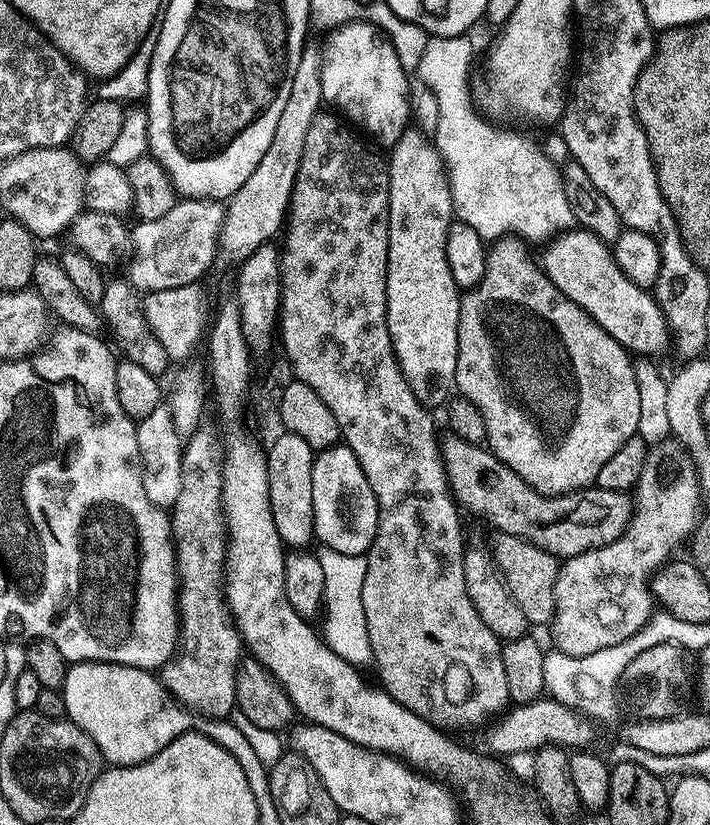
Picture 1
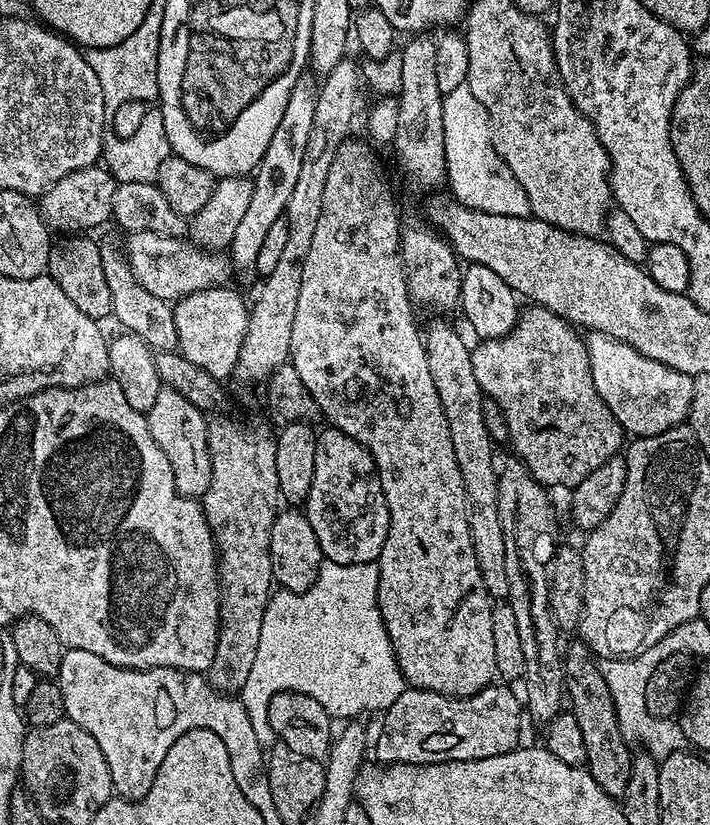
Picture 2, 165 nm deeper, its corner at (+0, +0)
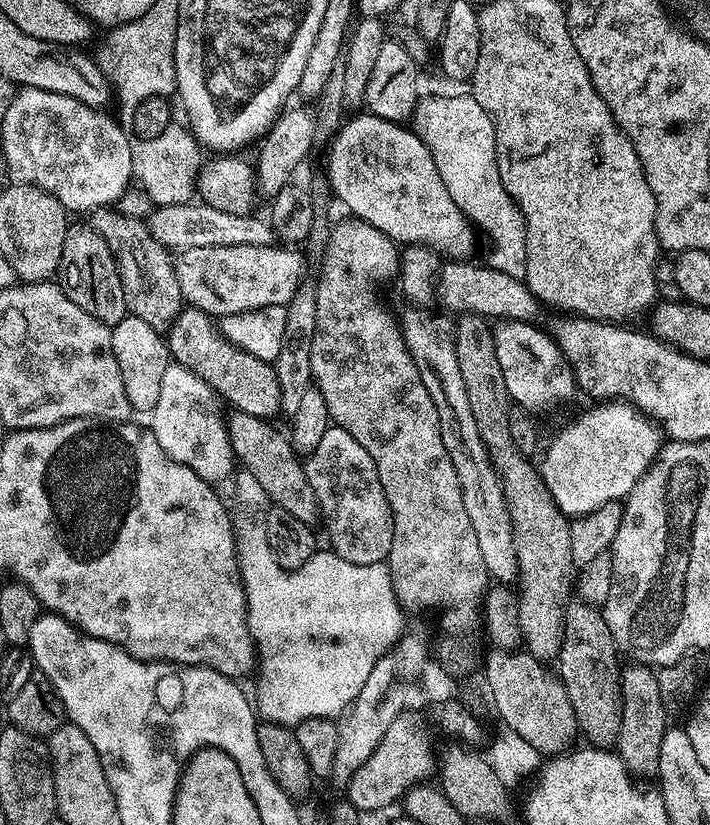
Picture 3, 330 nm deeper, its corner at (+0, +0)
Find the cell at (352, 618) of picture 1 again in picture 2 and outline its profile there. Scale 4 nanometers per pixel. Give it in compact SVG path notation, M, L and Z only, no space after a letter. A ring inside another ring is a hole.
M325 562L320 566L320 575L304 592L273 591L262 618L262 634L258 634L258 654L254 654L254 666L250 666L246 686L242 686L238 693L249 718L267 716L271 699L280 691L290 691L288 668L320 668L320 680L332 680L332 696L336 696L336 718L356 718L359 712L379 713L398 702L404 693L406 681L382 622L376 593L379 573L380 565L376 562Z

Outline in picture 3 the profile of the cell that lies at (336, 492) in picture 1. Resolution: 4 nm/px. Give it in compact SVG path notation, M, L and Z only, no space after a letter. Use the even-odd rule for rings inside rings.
M330 426L326 434L322 434L322 442L307 453L303 465L317 499L319 519L324 522L332 543L329 544L331 551L346 558L346 562L385 563L390 554L390 542L394 542L394 522L382 482L378 482L376 463L366 446L350 438L346 430Z

